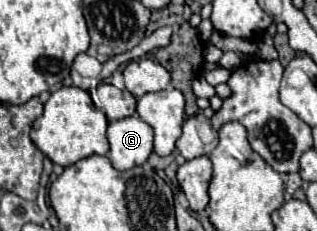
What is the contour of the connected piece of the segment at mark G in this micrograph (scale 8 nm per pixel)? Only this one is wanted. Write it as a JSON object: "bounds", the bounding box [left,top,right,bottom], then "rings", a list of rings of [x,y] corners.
{"bounds":[108,117,152,171],"rings":[[[124,117],[108,123],[108,159],[120,171],[146,163],[152,153],[152,127],[140,117]]]}

